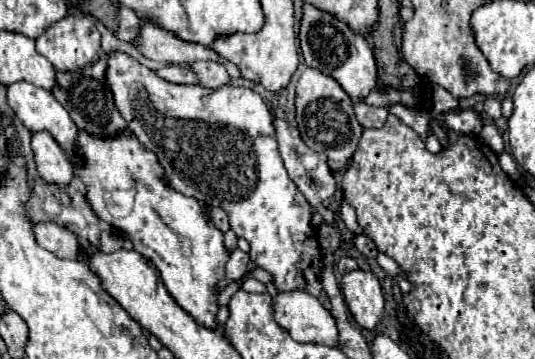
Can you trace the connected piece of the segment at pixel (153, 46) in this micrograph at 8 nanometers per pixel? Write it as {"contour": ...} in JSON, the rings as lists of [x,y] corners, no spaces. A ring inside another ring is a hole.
{"contour":[[[152,22],[144,24],[144,32],[140,32],[140,40],[136,40],[136,46],[144,56],[166,64],[182,66],[200,60],[220,60],[212,46],[180,40],[174,32],[164,30]]]}

